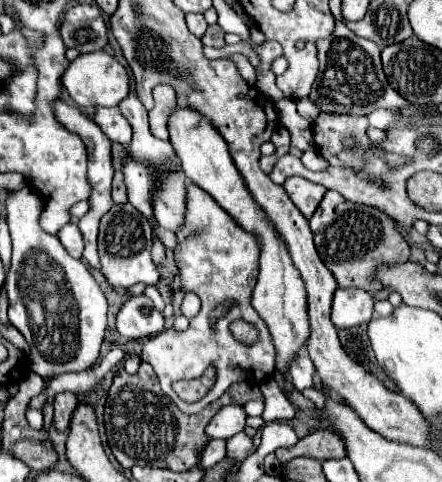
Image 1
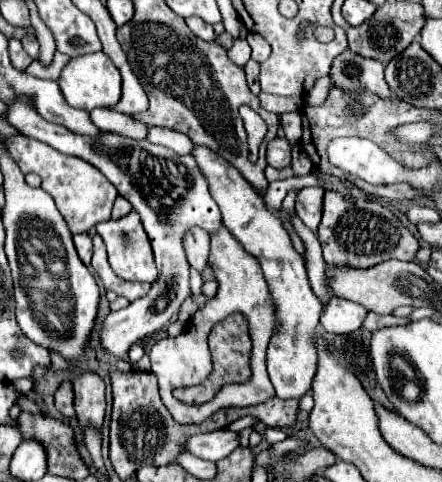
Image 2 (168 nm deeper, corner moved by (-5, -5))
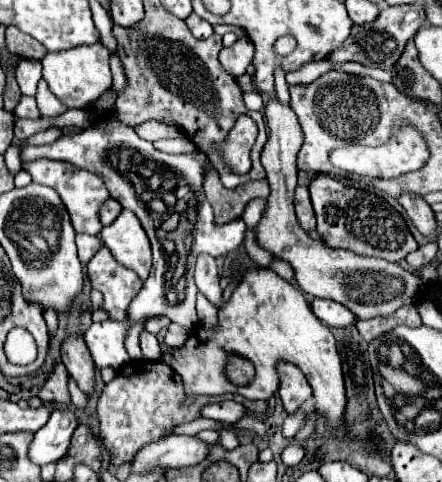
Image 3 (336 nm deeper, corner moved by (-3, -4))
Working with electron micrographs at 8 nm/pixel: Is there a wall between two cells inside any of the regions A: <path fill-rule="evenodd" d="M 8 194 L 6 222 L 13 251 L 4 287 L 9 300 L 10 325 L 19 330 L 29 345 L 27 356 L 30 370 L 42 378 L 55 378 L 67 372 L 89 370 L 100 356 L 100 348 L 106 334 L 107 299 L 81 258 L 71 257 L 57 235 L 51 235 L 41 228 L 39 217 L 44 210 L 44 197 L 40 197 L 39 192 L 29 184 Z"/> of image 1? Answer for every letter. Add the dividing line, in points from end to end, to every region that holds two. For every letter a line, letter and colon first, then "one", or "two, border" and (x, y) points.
A: one

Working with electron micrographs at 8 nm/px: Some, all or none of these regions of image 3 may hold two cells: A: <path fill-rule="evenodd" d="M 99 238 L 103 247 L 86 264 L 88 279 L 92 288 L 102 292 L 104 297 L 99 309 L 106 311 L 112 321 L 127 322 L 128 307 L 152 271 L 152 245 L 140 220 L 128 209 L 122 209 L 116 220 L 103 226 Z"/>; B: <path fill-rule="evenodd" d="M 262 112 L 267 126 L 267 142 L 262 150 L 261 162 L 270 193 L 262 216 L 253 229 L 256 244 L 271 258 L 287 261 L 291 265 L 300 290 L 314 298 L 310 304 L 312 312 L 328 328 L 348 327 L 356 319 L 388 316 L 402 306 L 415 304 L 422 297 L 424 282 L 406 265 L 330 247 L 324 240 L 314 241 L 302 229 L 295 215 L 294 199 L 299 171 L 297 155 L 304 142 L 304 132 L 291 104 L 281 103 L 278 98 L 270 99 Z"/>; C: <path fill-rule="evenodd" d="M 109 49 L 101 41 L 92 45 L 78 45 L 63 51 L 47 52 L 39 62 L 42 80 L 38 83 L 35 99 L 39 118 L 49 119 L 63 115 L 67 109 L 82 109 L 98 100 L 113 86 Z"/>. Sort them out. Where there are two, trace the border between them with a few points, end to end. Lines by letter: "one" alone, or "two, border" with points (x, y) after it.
A: two, border (103, 245), (119, 263), (131, 268), (142, 280)
B: two, border (314, 298), (320, 297), (335, 300), (343, 304), (357, 318)
C: two, border (43, 77), (49, 90), (67, 108)

